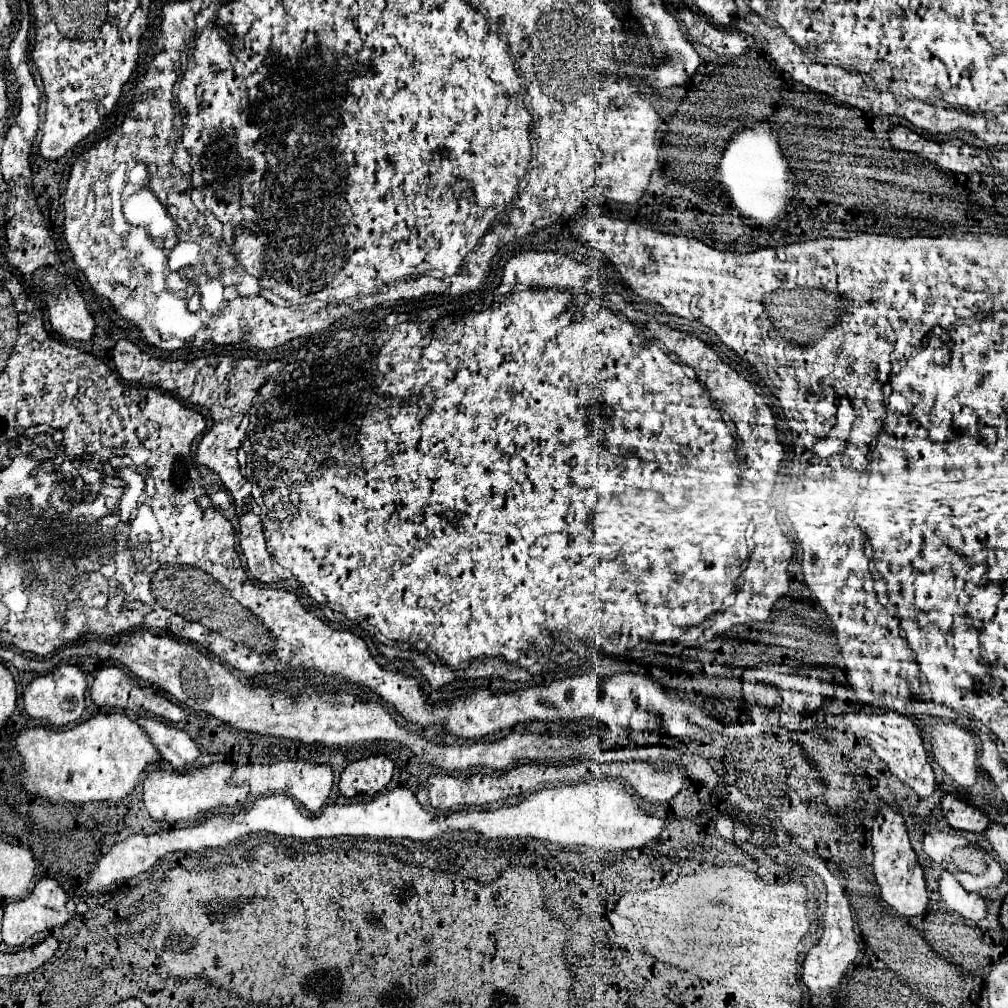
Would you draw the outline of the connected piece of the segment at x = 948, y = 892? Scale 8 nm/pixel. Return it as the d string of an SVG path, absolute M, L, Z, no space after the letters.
M943 872L937 882L939 882L937 892L949 910L955 910L969 920L985 918L987 906L985 906L985 900L981 894L963 890L963 886L955 880L955 876L951 872Z

